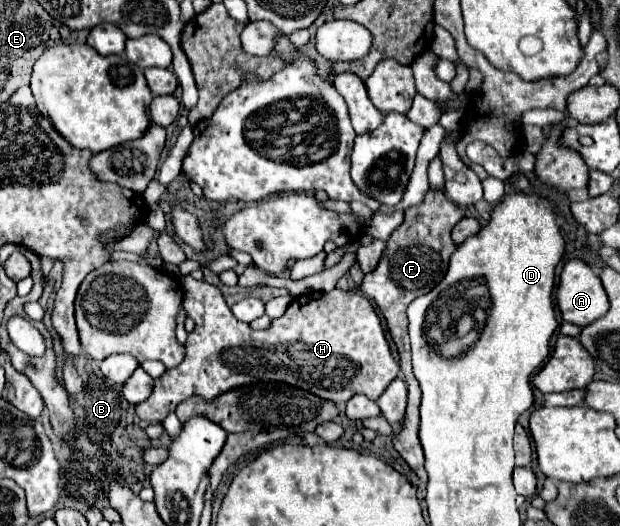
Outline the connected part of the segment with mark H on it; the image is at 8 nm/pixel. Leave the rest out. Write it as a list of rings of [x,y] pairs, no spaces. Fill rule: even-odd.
[[[183,276],[183,308],[189,318],[195,322],[195,330],[187,338],[187,352],[179,366],[173,370],[165,370],[163,376],[155,380],[153,394],[135,406],[137,416],[147,422],[163,422],[165,416],[175,410],[175,406],[193,396],[199,394],[201,398],[215,398],[231,388],[251,384],[251,382],[283,382],[289,386],[297,386],[303,390],[309,390],[325,400],[331,400],[335,404],[345,404],[355,394],[365,394],[371,400],[377,400],[383,390],[393,382],[393,378],[399,374],[399,364],[391,356],[391,348],[385,340],[381,320],[375,314],[371,302],[363,294],[347,294],[345,290],[335,288],[333,292],[309,292],[301,294],[289,304],[287,312],[281,318],[275,318],[267,330],[251,330],[247,324],[239,322],[231,308],[227,306],[221,290],[205,280],[195,280],[191,276]]]

